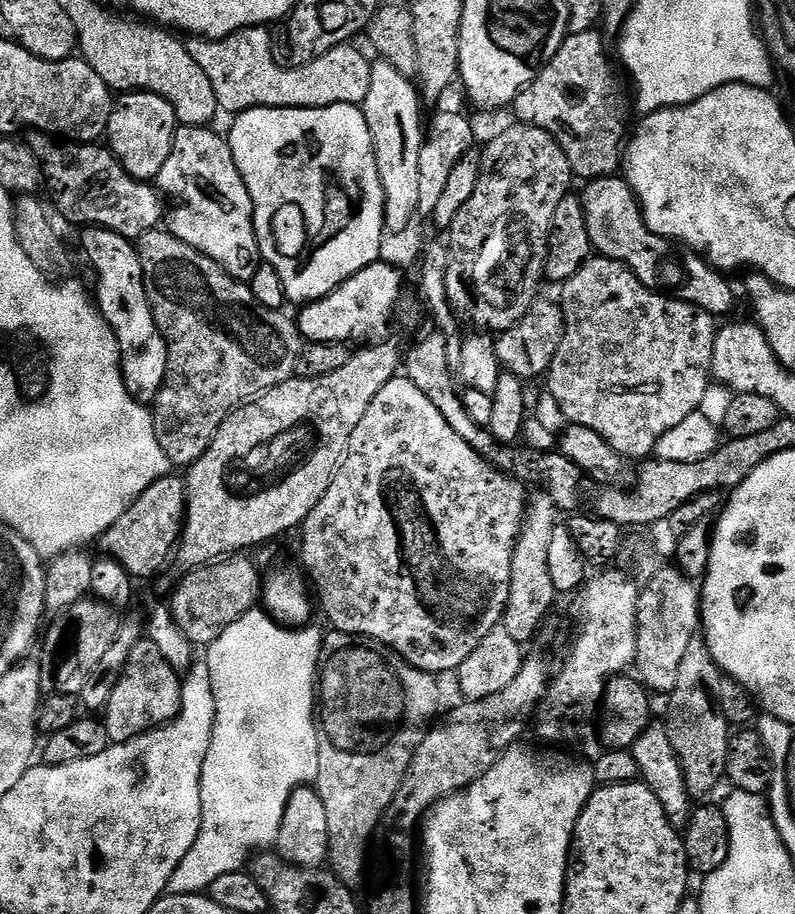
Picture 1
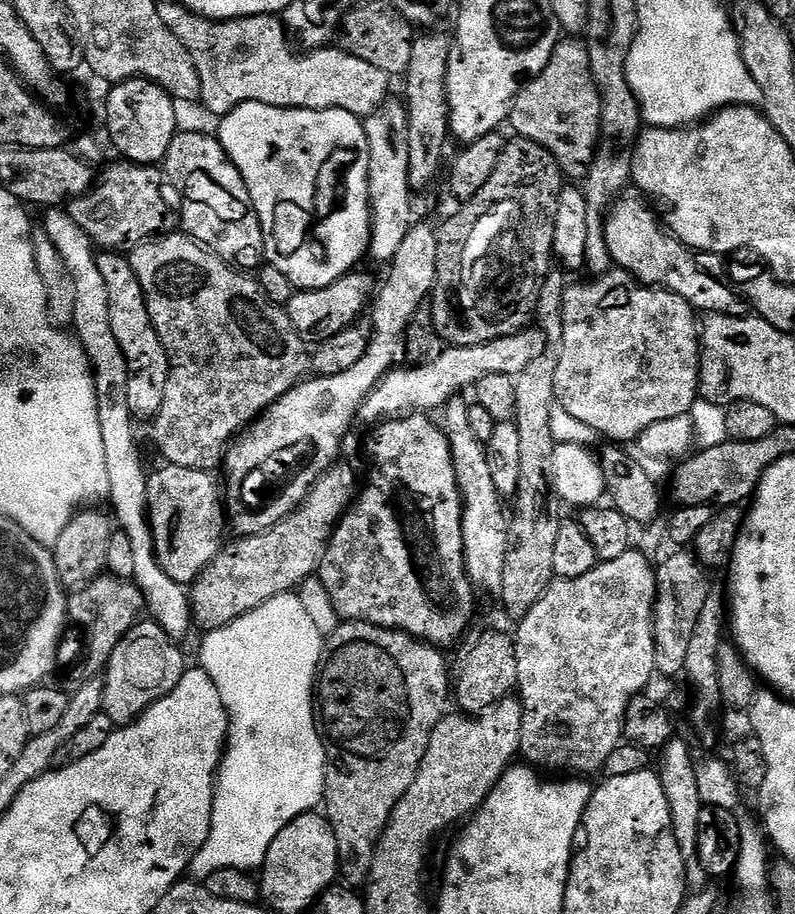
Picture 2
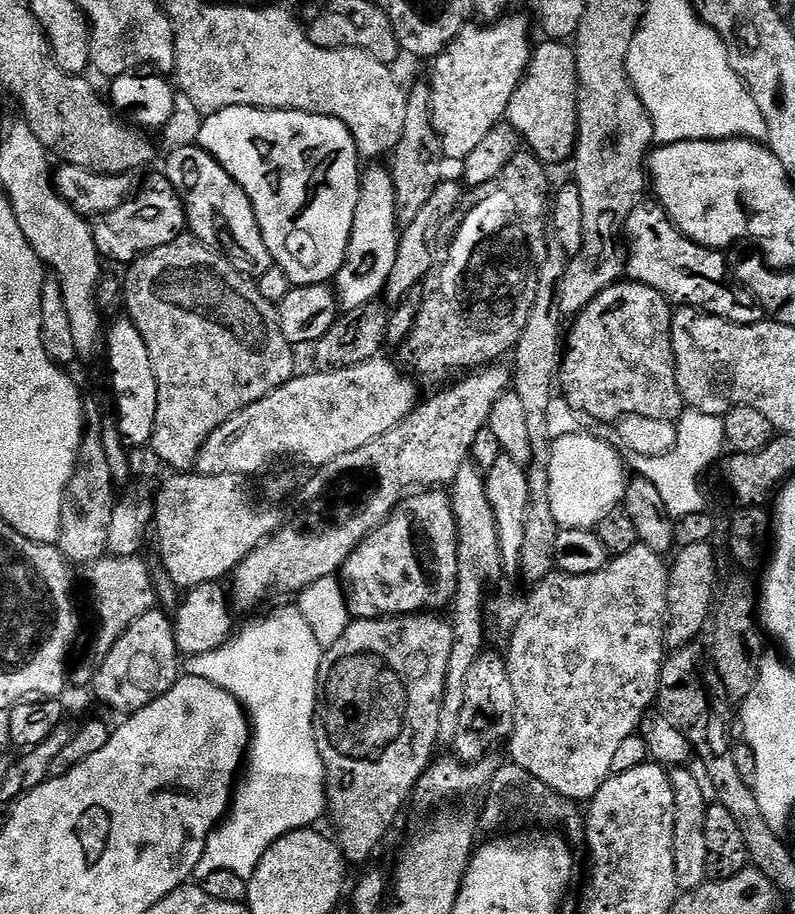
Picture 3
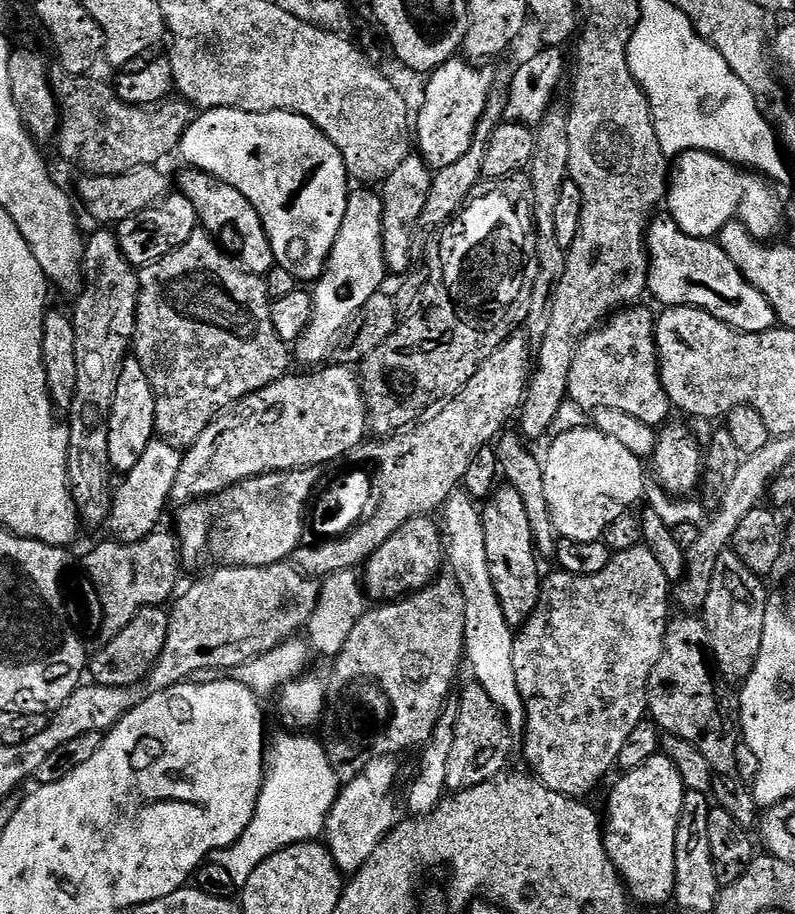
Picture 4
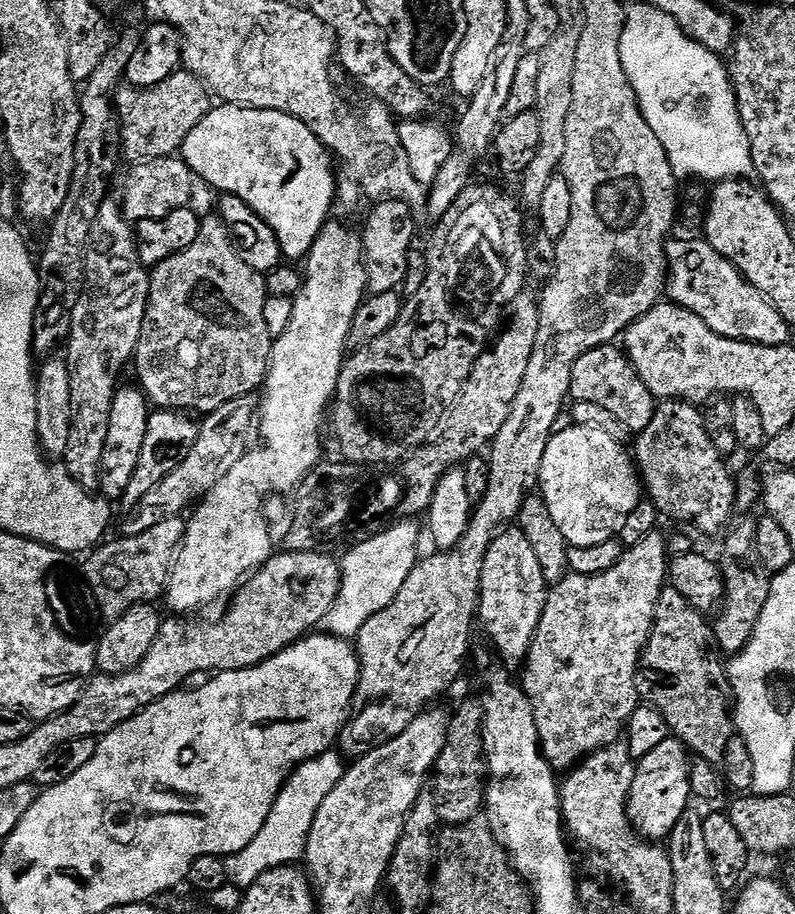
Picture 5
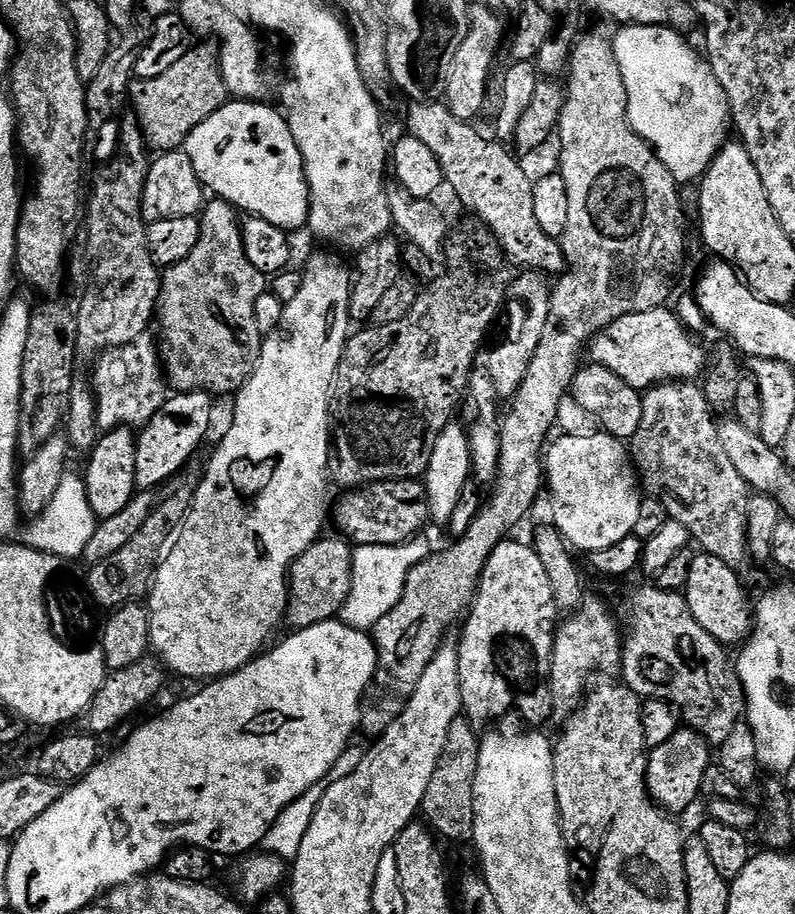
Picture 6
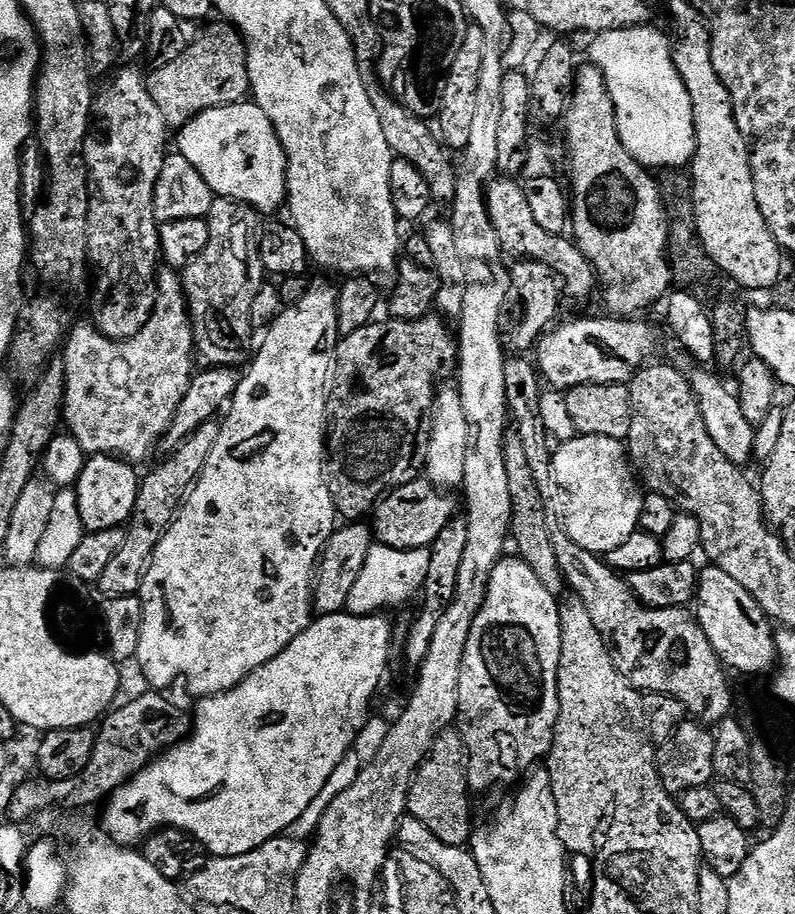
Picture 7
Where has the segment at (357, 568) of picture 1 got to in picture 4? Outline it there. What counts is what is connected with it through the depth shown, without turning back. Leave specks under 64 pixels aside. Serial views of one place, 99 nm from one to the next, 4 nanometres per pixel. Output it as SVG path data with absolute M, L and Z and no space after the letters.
M432 516L410 518L363 565L362 587L372 602L391 602L425 588L442 568L442 528Z

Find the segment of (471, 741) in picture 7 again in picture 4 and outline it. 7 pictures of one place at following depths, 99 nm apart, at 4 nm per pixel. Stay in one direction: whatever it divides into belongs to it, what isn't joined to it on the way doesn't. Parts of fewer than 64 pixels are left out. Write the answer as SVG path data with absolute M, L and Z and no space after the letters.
M500 486L483 501L482 530L486 530L486 562L490 562L490 578L494 584L494 594L498 594L502 614L506 614L508 624L524 624L536 609L542 571L536 565L538 553L536 545L532 543L530 518L526 518L526 505L522 503L518 490L511 486Z

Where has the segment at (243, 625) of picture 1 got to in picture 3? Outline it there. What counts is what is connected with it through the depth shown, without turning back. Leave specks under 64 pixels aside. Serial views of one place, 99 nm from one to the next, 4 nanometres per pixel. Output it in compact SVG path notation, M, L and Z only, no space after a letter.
M296 606L280 608L246 625L239 632L240 629L220 647L186 660L187 675L206 678L206 682L229 692L243 704L250 721L246 771L242 783L235 789L228 815L206 842L206 850L195 870L195 875L200 878L214 874L214 870L234 870L234 874L251 877L272 844L288 832L315 825L315 820L326 812L324 763L316 745L316 687L325 649L320 646L314 631Z

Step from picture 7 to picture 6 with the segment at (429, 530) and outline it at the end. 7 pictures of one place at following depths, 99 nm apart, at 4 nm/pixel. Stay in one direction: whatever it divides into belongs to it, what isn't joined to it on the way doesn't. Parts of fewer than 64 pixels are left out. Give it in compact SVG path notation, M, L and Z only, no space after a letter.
M419 479L415 480L383 480L377 484L369 484L359 490L348 490L343 493L337 504L334 504L334 516L336 512L336 524L339 535L347 538L353 545L364 546L398 546L406 544L425 531L424 523L429 523L428 491Z

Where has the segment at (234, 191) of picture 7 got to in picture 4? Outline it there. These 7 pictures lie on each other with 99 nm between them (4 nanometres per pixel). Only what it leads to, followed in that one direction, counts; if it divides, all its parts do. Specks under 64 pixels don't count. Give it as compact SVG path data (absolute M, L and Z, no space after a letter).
M210 108L201 111L189 123L184 136L180 139L178 152L179 155L184 155L185 161L183 163L185 165L198 168L201 172L208 172L211 176L217 176L222 182L234 186L234 190L238 190L252 203L254 210L260 216L260 221L264 223L264 229L270 238L270 246L274 250L274 258L279 268L290 270L290 274L294 274L297 282L304 282L304 280L315 282L320 279L328 261L330 250L334 246L334 238L338 236L338 230L342 228L342 218L346 216L350 177L348 175L348 161L340 153L338 146L334 146L334 142L330 142L330 138L326 138L326 134L322 134L322 130L318 130L318 126L314 122L310 122L293 112L247 112L237 108Z

